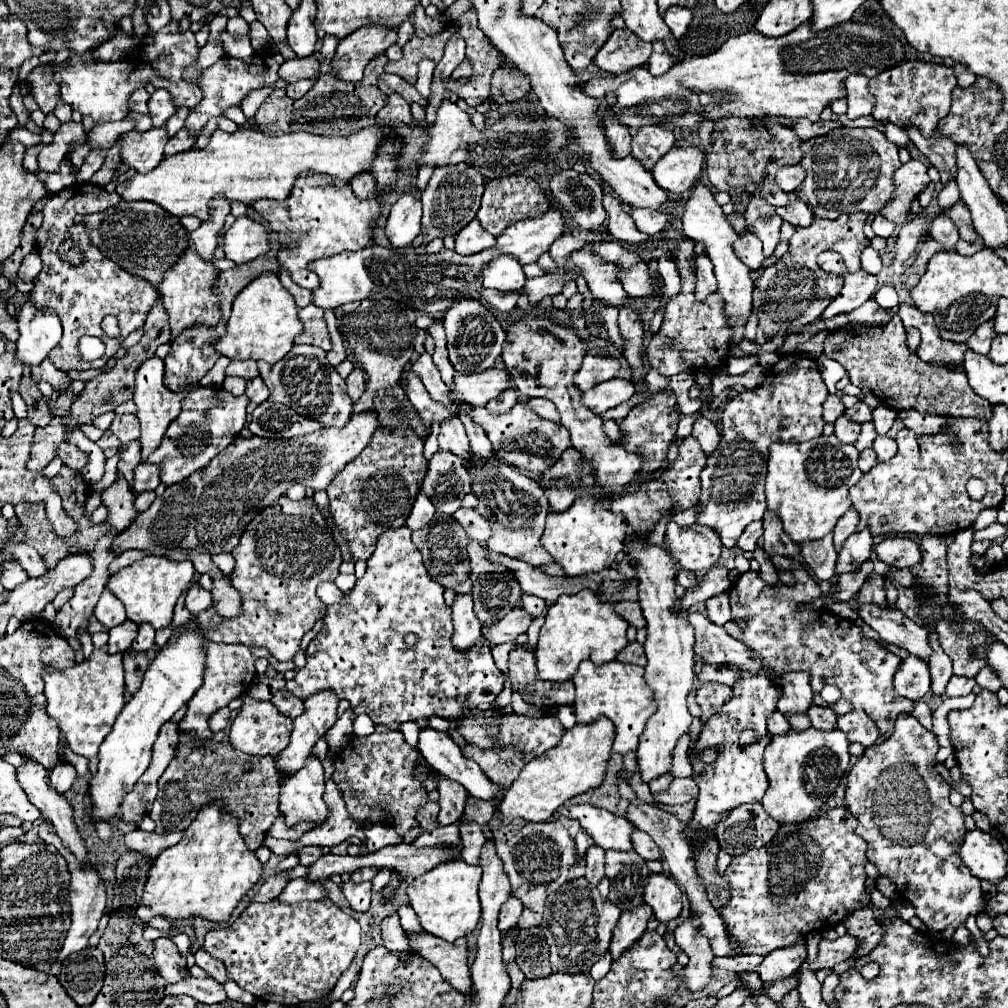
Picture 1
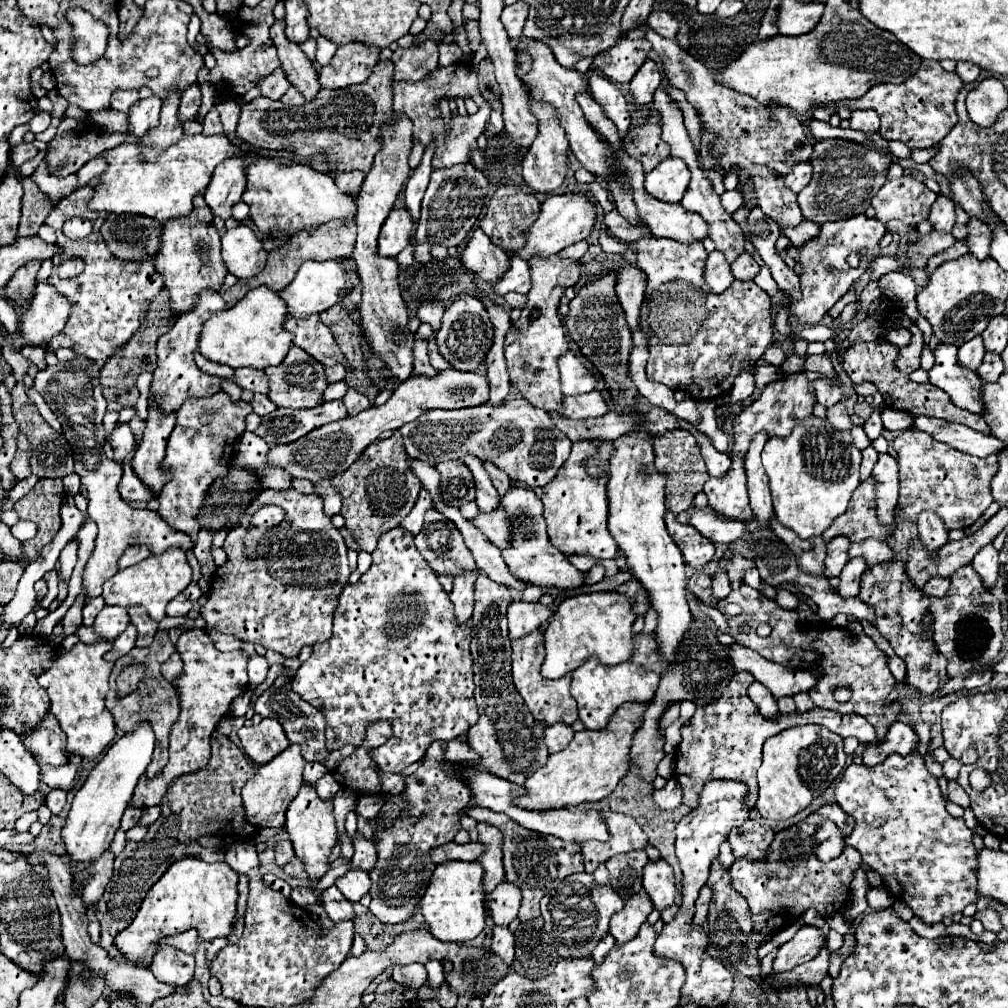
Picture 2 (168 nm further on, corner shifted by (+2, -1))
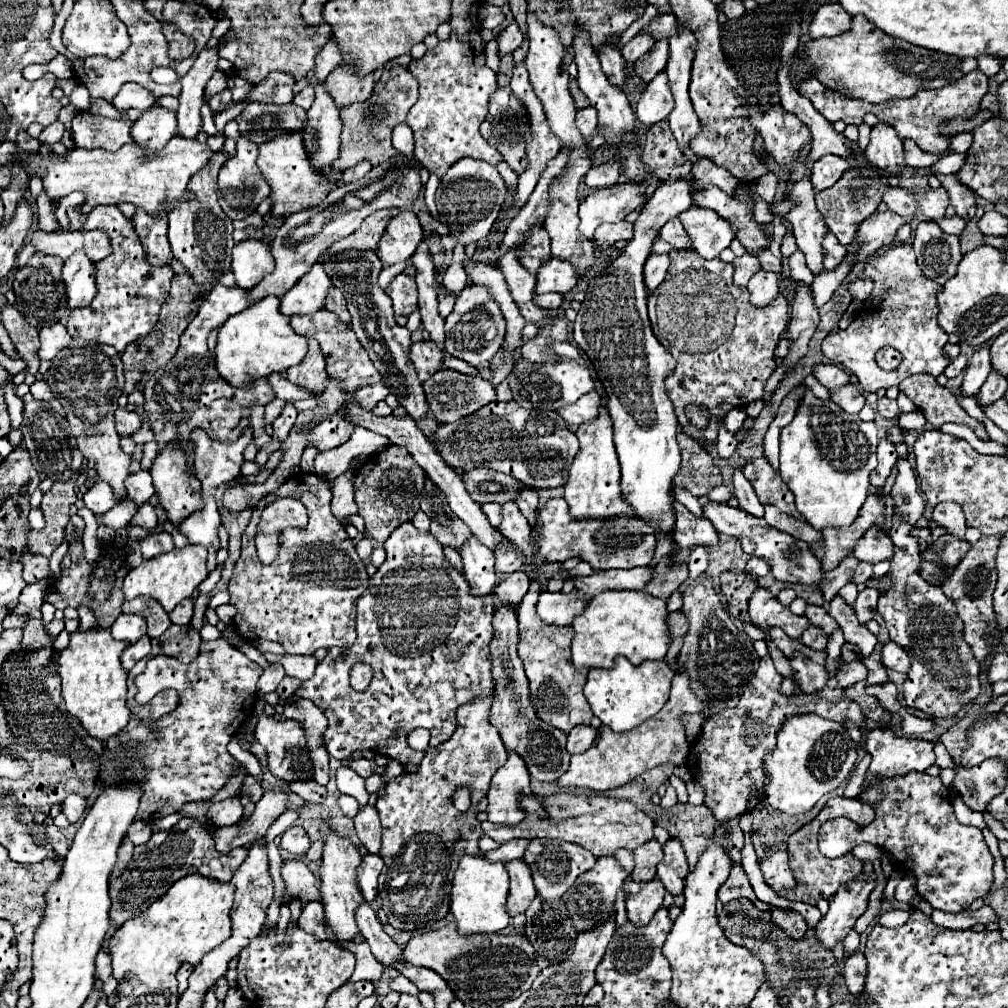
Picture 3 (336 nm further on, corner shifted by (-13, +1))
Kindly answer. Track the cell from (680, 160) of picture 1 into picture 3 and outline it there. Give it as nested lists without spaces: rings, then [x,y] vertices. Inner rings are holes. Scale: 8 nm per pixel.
[[[687,179],[665,181],[641,207],[633,239],[625,251],[599,275],[587,281],[585,299],[573,325],[575,343],[587,353],[599,381],[607,393],[607,411],[615,425],[615,447],[621,463],[623,499],[647,523],[659,527],[657,535],[671,539],[673,531],[673,491],[671,483],[679,471],[681,453],[677,445],[677,417],[665,389],[665,377],[675,371],[673,355],[659,343],[647,317],[649,291],[643,283],[643,265],[663,223],[687,211],[691,201],[691,183]]]

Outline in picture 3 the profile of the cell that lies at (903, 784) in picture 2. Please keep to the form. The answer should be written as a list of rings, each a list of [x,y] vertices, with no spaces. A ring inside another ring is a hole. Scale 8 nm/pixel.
[[[907,773],[903,777],[885,779],[881,783],[875,781],[875,785],[869,787],[869,791],[861,797],[861,801],[873,805],[875,819],[871,821],[871,825],[863,828],[843,817],[827,821],[819,831],[819,849],[825,857],[835,859],[849,853],[859,843],[873,843],[883,851],[889,851],[895,857],[895,863],[901,871],[909,871],[915,875],[917,893],[925,901],[929,901],[931,907],[949,913],[969,909],[969,905],[975,899],[989,893],[993,885],[993,857],[983,839],[983,833],[977,827],[961,825],[955,819],[953,805],[949,799],[949,789],[941,783],[939,777],[929,777],[927,773]]]

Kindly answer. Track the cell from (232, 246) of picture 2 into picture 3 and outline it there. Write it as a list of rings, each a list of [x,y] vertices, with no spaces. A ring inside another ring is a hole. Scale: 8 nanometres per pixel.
[[[241,241],[233,247],[231,271],[235,275],[237,287],[249,291],[275,267],[273,255],[263,241]]]

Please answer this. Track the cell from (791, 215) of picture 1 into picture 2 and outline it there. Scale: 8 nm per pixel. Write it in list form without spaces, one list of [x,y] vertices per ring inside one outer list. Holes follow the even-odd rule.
[[[804,219],[800,225],[796,225],[792,229],[782,229],[782,233],[792,241],[792,245],[802,245],[808,239],[816,237],[816,233],[820,233],[820,227],[808,219]]]

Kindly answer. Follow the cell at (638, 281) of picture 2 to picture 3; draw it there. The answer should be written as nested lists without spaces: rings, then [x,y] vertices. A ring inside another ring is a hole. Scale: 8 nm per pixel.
[[[653,253],[645,263],[645,285],[649,291],[653,291],[667,275],[669,267],[669,255],[657,255]]]

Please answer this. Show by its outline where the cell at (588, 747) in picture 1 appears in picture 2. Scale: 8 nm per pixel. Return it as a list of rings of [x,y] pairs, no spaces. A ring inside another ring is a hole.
[[[624,703],[608,721],[606,729],[588,731],[582,729],[574,735],[570,745],[558,753],[552,753],[544,767],[540,767],[524,783],[526,793],[516,797],[516,805],[528,811],[546,811],[546,809],[566,809],[584,801],[600,801],[608,797],[616,783],[628,771],[628,751],[632,745],[632,735],[638,729],[638,721],[644,715],[646,705]]]

